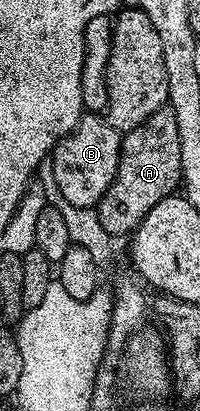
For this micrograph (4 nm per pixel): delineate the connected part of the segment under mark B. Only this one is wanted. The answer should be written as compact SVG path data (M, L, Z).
M90 112L83 113L82 119L76 124L76 128L70 134L58 139L57 146L52 151L52 163L54 162L54 182L62 193L62 202L68 206L93 206L108 192L112 180L118 175L120 164L120 148L122 147L122 134L112 124L108 124L105 117L98 118Z

